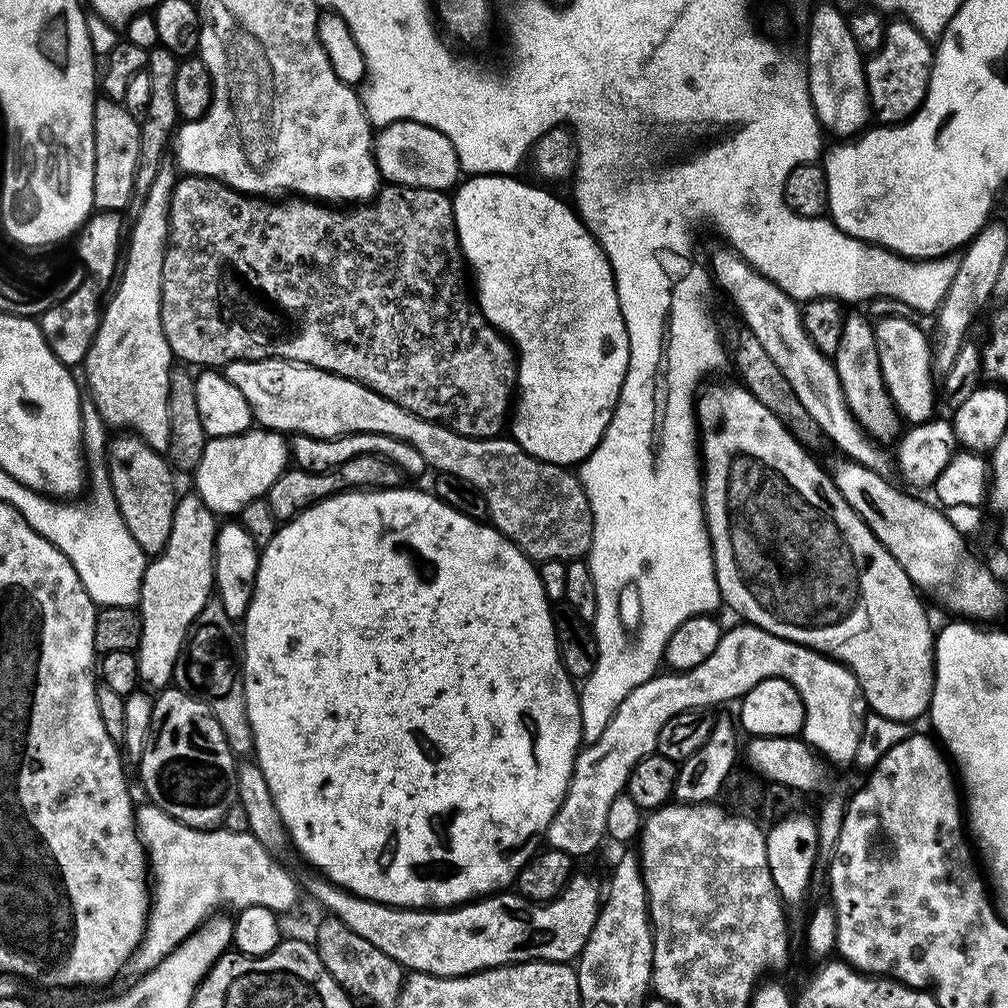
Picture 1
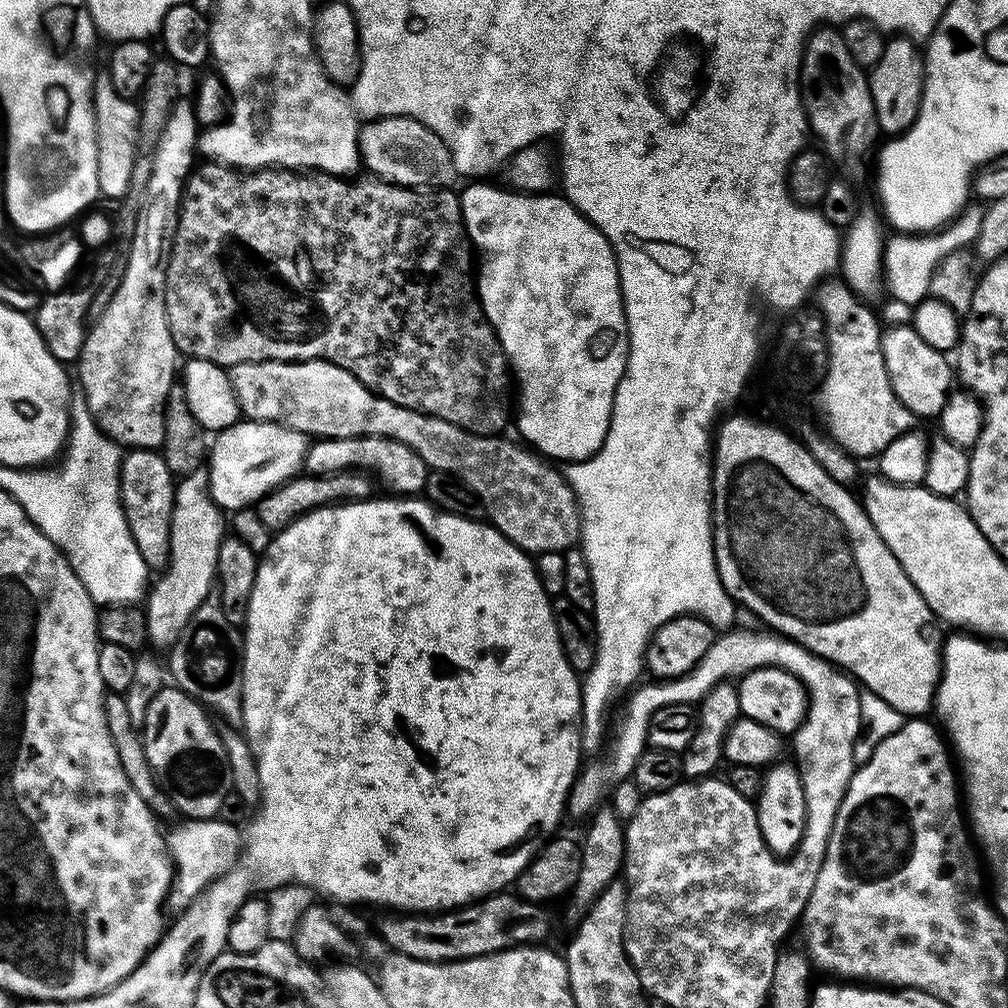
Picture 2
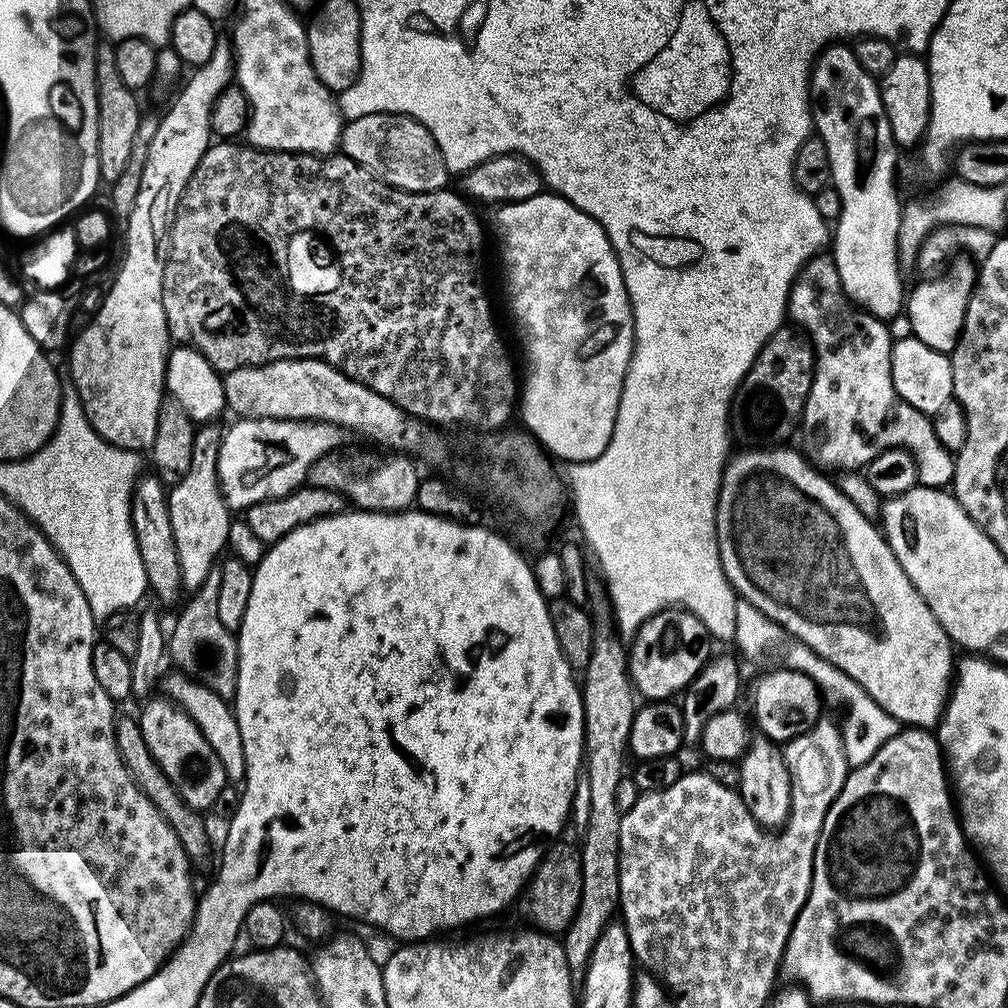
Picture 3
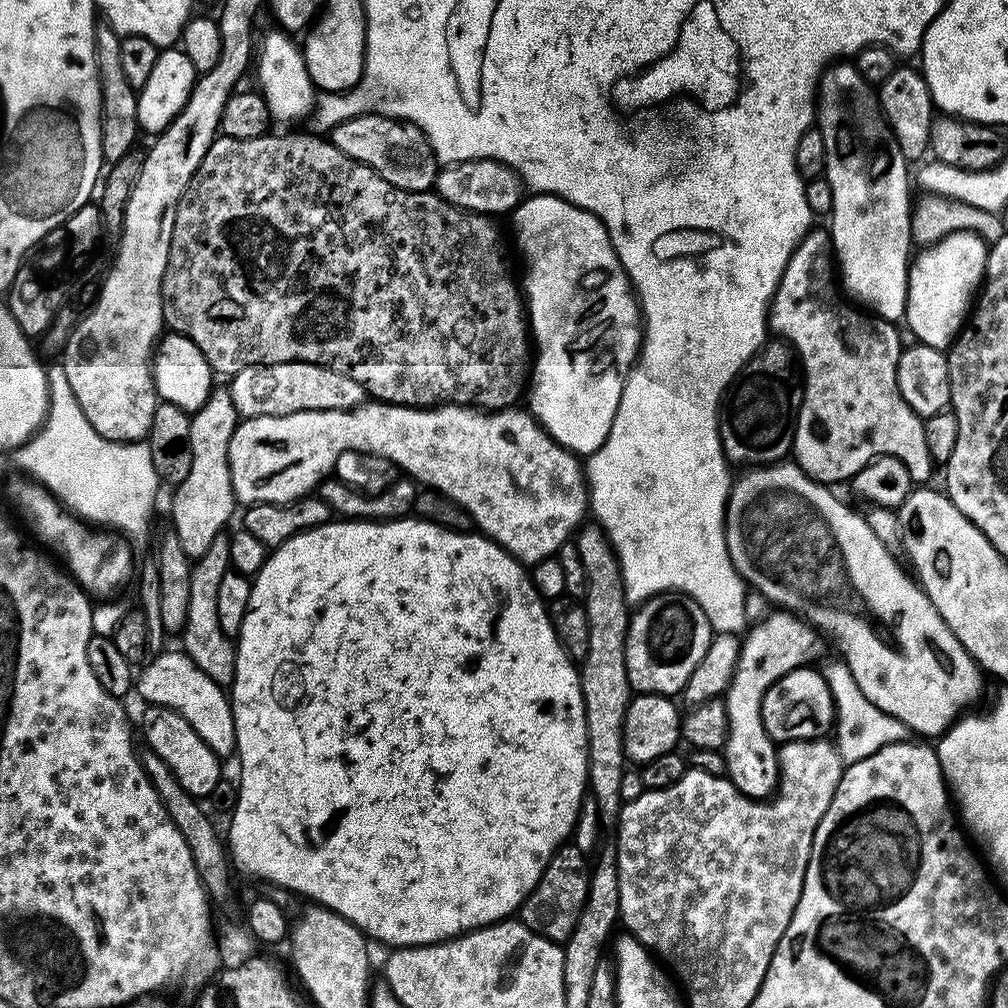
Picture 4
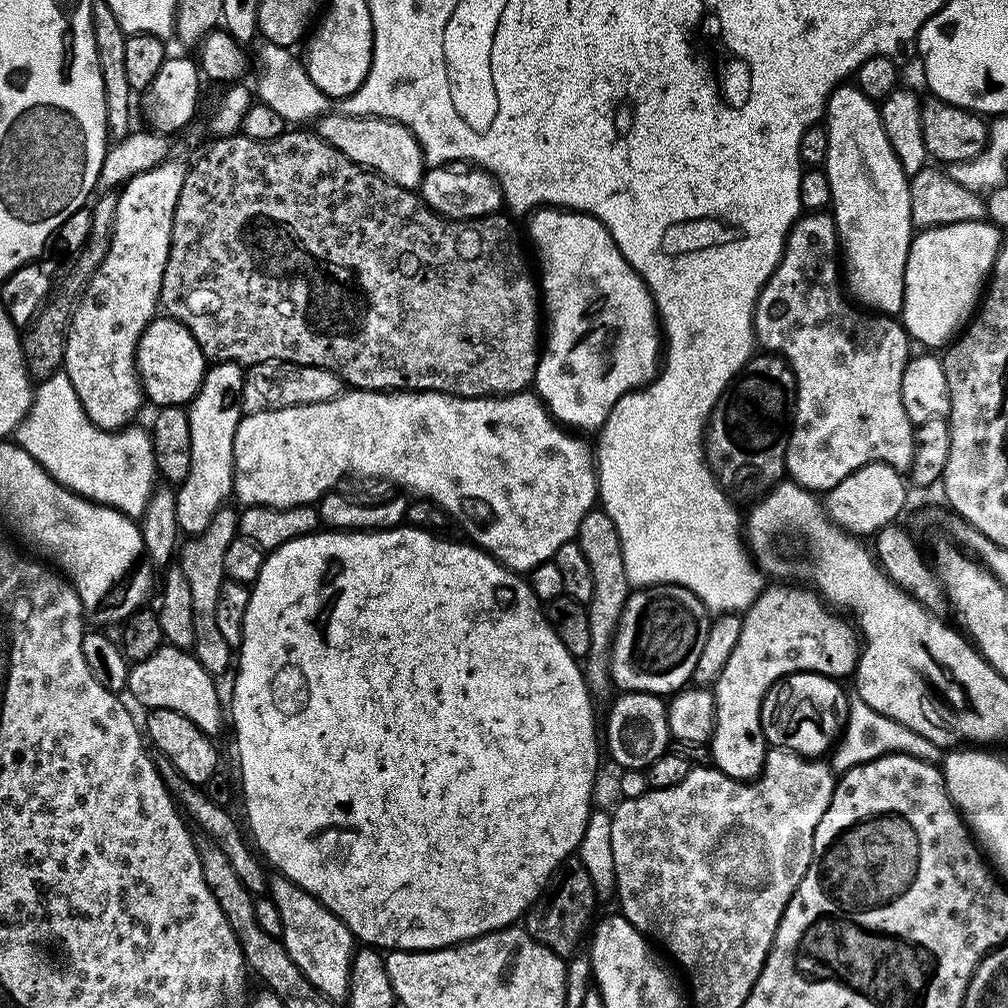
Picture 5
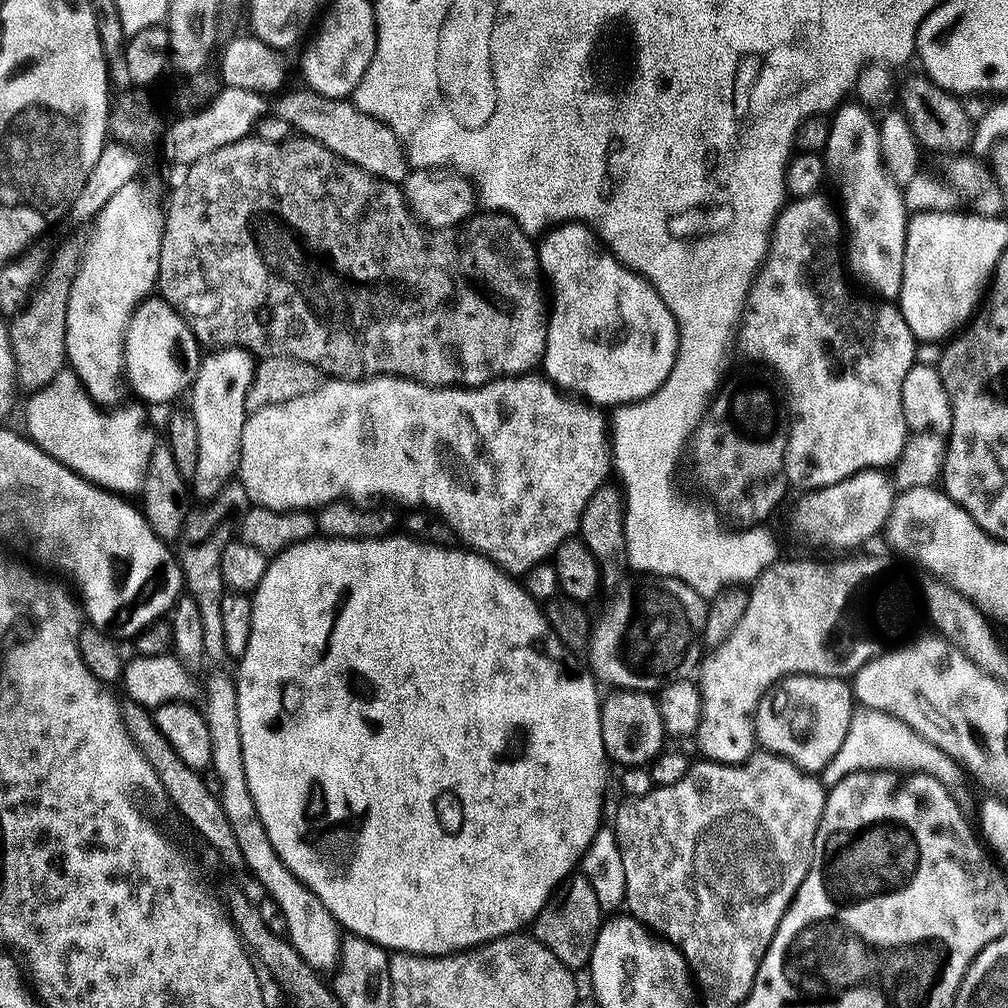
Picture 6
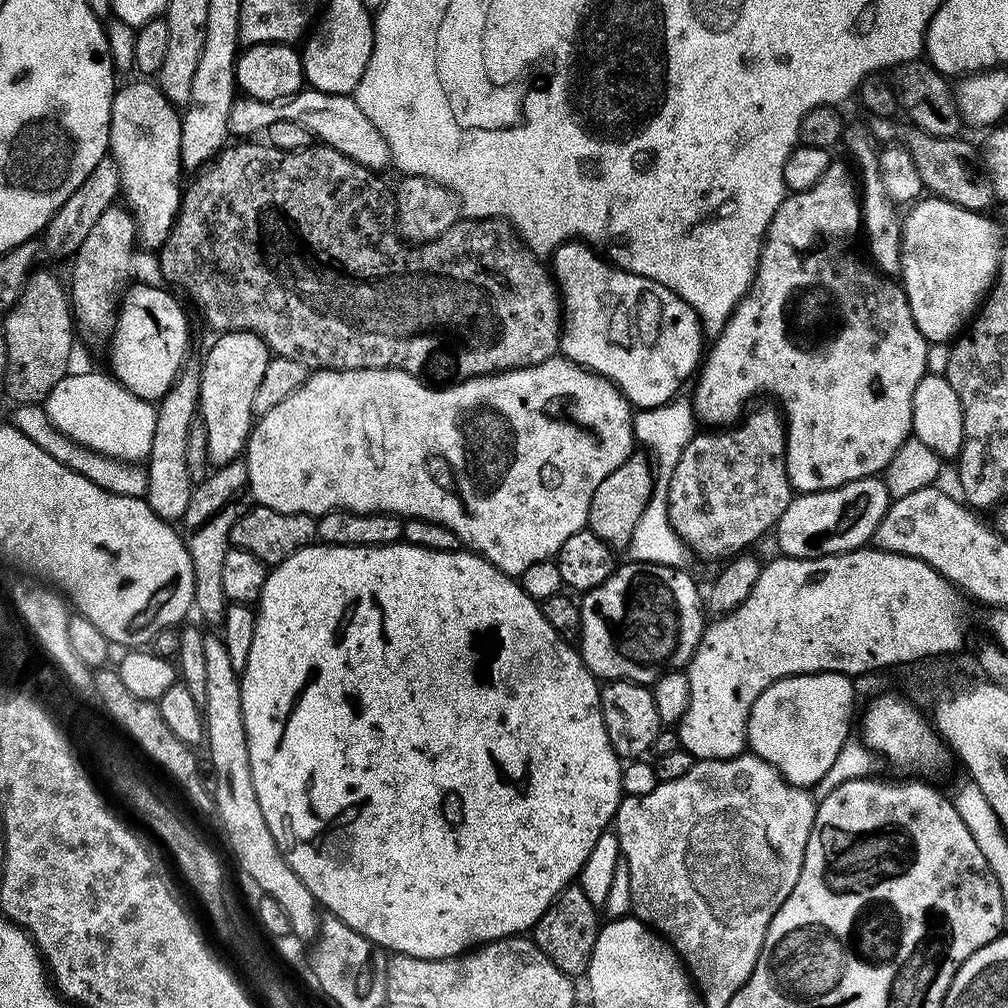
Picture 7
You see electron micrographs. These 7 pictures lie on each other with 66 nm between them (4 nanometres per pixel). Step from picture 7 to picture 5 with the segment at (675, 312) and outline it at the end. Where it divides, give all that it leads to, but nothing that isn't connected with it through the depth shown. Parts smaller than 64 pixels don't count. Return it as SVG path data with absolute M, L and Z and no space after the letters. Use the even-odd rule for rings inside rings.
M545 206L535 209L527 220L528 236L532 239L533 246L536 247L537 261L535 260L535 263L538 265L538 287L542 293L542 308L546 313L546 340L548 336L548 349L540 352L540 362L536 365L534 391L543 400L545 408L561 425L572 430L579 430L584 434L592 431L595 433L603 428L606 418L610 414L610 410L614 410L618 398L622 398L627 392L632 392L636 388L643 388L656 377L662 363L662 329L656 314L656 304L652 301L652 291L640 275L633 270L630 262L626 262L626 258L622 258L622 250L618 250L608 228L602 226L600 220L596 220L587 212L573 212L555 206Z

